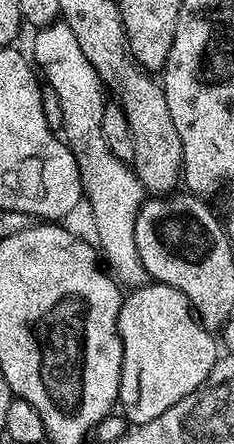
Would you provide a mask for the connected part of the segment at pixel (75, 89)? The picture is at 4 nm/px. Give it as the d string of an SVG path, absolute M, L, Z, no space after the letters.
M62 20L54 22L52 26L42 27L36 34L39 35L30 53L46 85L51 86L53 92L57 92L57 100L61 100L61 134L79 165L85 202L91 205L91 218L95 221L94 241L101 251L102 261L116 282L127 288L138 288L148 281L135 239L137 212L145 201L145 191L134 169L128 163L117 160L117 156L109 152L105 136L101 136L101 116L105 105L103 82L97 76L93 64L89 64L85 52L81 52L81 47L77 45L77 36L73 36L72 30Z

